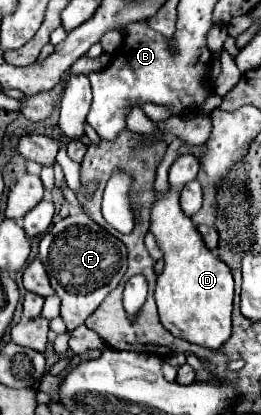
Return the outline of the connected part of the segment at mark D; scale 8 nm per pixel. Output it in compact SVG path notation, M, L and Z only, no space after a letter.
M169 187L167 193L155 191L149 231L153 233L165 263L155 287L161 323L175 337L189 343L197 343L207 349L221 347L231 337L233 275L231 269L205 247L193 219L181 211L177 189Z

